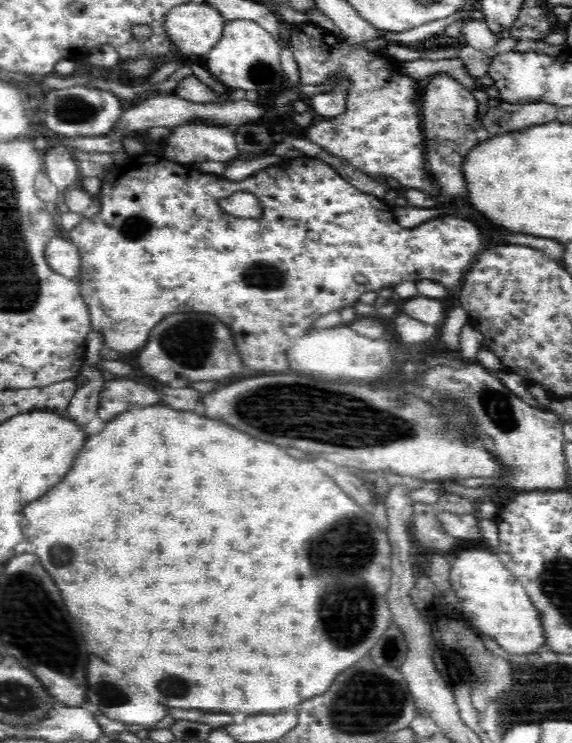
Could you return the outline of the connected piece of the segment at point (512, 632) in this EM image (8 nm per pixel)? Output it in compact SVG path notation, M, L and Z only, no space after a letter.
M460 550L450 564L449 581L462 605L460 614L468 618L476 630L492 636L504 650L512 654L532 654L544 646L544 630L540 628L540 618L530 598L524 588L514 582L511 572L493 550Z

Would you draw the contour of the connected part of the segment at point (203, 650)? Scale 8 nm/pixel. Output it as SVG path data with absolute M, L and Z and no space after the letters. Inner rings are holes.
M160 405L154 408L138 407L119 414L107 421L100 434L92 435L84 446L84 452L76 456L64 480L56 484L50 492L46 492L40 500L34 500L24 508L24 516L28 518L26 536L30 538L28 541L36 546L36 556L40 564L56 580L56 586L60 588L70 614L82 628L90 652L100 656L108 664L120 668L122 672L128 672L132 676L142 674L144 680L140 682L140 686L136 686L138 692L144 692L146 696L168 708L200 708L246 714L278 713L282 708L298 706L298 702L306 698L324 694L334 684L336 676L365 657L364 654L370 652L383 631L388 630L393 616L387 600L392 578L392 549L387 531L372 520L372 511L366 511L354 502L333 479L336 474L355 474L354 471L344 472L339 466L323 458L313 461L296 460L288 456L284 448L260 442L224 422L202 418L194 412L178 412ZM152 542L160 542L156 544L158 548L162 548L160 554L156 552L154 556L150 556L152 548L156 548ZM200 670L206 670L204 674L210 674L210 678L198 676L196 680L196 674L200 674Z

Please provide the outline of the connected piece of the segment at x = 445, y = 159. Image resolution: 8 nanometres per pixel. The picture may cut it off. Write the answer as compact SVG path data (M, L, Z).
M439 72L426 78L421 93L420 107L422 110L422 133L424 133L424 144L426 153L428 154L428 164L430 164L430 172L432 173L432 182L437 185L437 190L443 198L448 200L468 194L468 185L464 182L464 175L460 174L461 165L464 164L464 156L468 154L468 150L480 144L481 141L488 140L492 135L484 128L482 120L476 117L478 112L478 101L463 84L460 84L454 77L445 72Z

